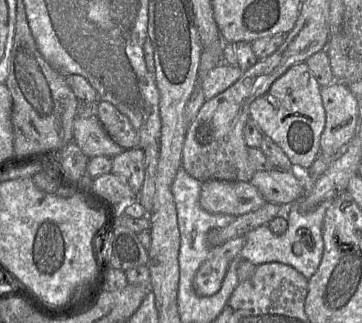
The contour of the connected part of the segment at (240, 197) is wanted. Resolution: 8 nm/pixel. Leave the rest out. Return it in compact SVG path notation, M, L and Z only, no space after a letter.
M208 180L202 182L199 204L212 214L244 215L266 203L250 182Z

